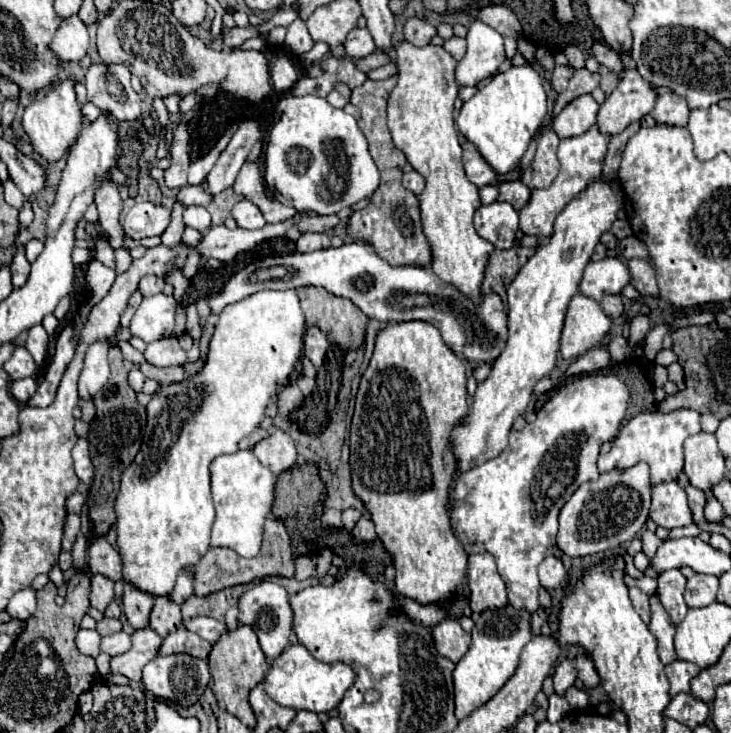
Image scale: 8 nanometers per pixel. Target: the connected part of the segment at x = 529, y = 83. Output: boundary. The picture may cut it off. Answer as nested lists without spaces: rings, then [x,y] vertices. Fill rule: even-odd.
[[[531,65],[509,67],[497,73],[469,101],[463,103],[457,117],[459,131],[479,149],[497,173],[511,171],[525,155],[535,131],[547,115],[547,93],[539,73]]]

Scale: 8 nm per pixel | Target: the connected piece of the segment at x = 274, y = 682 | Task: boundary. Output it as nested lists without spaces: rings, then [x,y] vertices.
[[[291,645],[271,663],[263,679],[263,687],[265,693],[279,705],[291,707],[295,711],[307,709],[313,713],[321,713],[321,711],[327,713],[339,705],[339,701],[343,699],[345,691],[353,685],[353,681],[355,681],[355,673],[349,665],[321,663],[303,645]]]

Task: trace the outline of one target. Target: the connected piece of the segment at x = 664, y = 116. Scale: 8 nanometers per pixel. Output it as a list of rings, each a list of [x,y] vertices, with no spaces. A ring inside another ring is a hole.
[[[661,93],[655,101],[653,111],[649,113],[659,125],[675,125],[685,127],[689,117],[689,107],[683,97],[675,93]]]

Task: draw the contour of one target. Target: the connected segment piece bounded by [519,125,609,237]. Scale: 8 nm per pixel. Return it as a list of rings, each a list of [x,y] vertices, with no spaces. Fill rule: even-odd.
[[[593,125],[581,137],[569,137],[569,139],[563,139],[559,143],[559,149],[557,149],[557,157],[561,161],[559,175],[555,177],[555,181],[549,187],[545,187],[545,189],[533,189],[529,203],[519,211],[519,229],[525,235],[551,237],[551,233],[553,233],[553,221],[559,215],[559,211],[577,193],[581,193],[593,179],[597,179],[601,175],[601,167],[603,167],[603,159],[605,159],[605,153],[607,153],[607,145],[609,145],[609,137],[601,135],[599,129],[597,129],[597,125]]]

